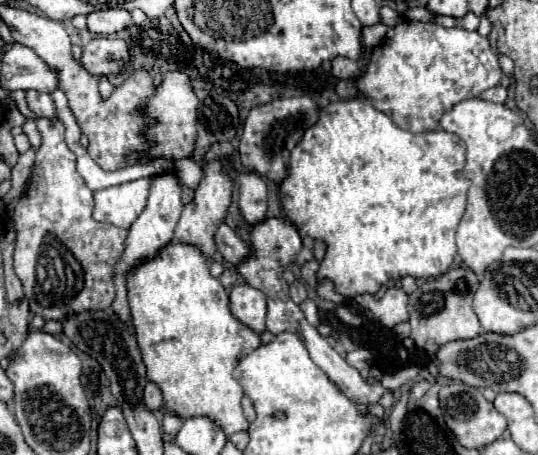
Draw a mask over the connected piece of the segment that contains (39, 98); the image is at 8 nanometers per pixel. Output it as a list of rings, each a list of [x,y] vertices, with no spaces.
[[[26,91],[26,101],[28,101],[28,107],[38,117],[46,117],[46,119],[54,119],[56,117],[56,107],[54,107],[54,101],[52,101],[52,97],[48,93]]]

